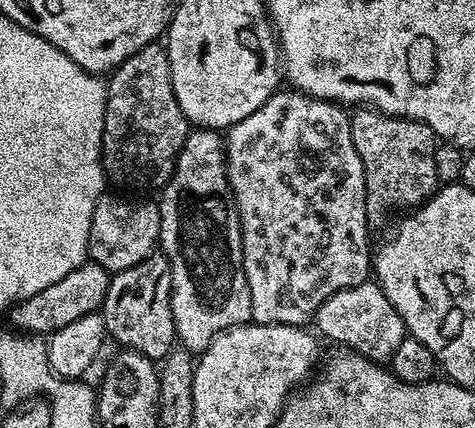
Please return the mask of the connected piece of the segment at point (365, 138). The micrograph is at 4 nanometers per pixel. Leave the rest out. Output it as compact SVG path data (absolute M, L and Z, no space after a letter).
M358 107L349 114L352 131L352 147L360 155L364 167L366 184L366 224L371 230L378 228L397 209L410 211L425 205L440 188L436 175L436 151L439 142L432 127L423 121L413 121L407 117L389 117L373 107Z

